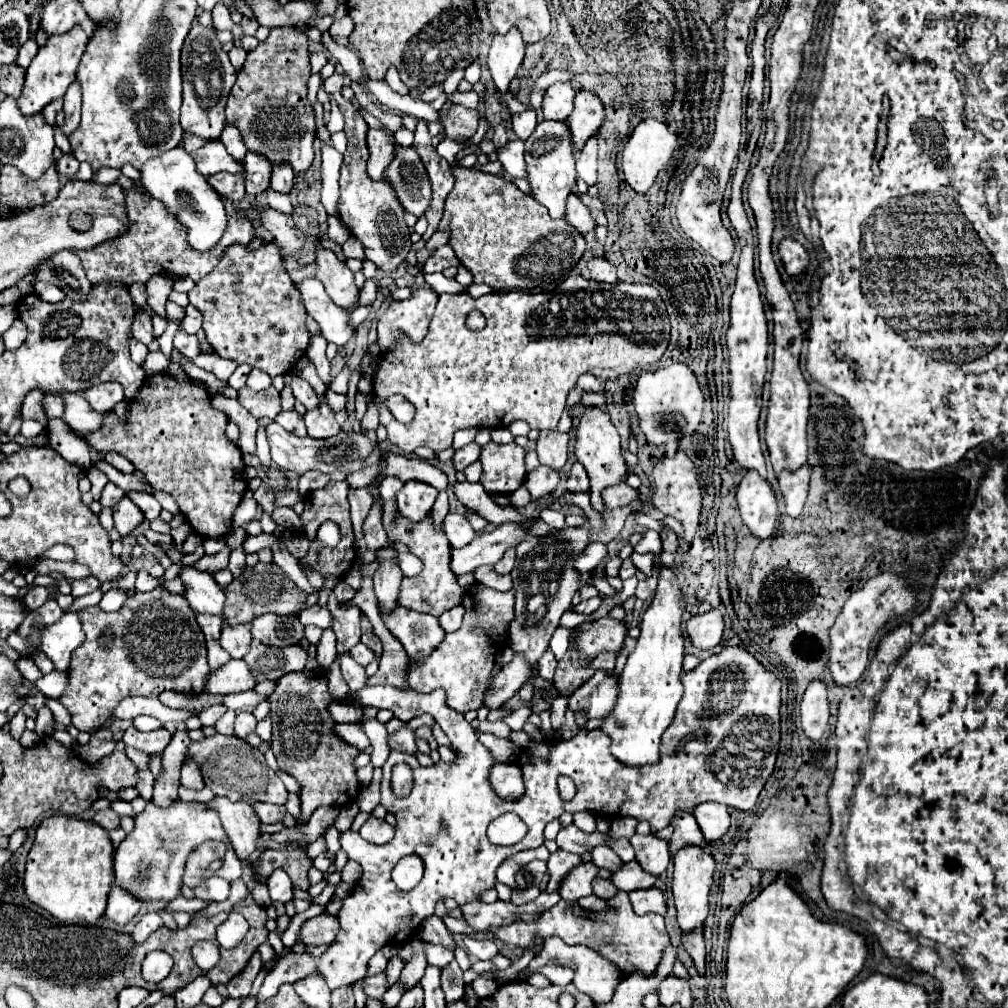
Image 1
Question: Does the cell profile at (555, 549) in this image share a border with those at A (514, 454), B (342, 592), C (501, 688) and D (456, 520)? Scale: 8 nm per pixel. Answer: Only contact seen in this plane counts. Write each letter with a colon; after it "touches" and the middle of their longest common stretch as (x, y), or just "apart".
A: apart
B: apart
C: touches (526, 659)
D: apart

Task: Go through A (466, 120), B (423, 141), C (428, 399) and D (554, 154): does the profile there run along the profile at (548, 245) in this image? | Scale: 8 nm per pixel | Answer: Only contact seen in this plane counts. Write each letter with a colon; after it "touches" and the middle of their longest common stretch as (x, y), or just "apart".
A: apart
B: touches (445, 199)
C: touches (532, 289)
D: touches (545, 207)

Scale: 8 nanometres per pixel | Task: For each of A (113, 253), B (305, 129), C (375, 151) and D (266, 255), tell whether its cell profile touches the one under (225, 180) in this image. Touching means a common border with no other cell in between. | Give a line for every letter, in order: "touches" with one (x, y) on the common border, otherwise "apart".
A: touches (230, 201)
B: apart
C: apart
D: apart

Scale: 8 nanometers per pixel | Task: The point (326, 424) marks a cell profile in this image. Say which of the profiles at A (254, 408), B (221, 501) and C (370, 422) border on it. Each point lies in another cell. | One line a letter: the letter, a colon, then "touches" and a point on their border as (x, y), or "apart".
A: apart
B: apart
C: apart

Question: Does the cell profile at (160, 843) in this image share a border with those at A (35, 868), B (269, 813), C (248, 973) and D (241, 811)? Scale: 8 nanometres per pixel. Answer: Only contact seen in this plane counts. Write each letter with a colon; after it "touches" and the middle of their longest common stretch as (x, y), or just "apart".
A: touches (112, 865)
B: apart
C: apart
D: touches (220, 821)

